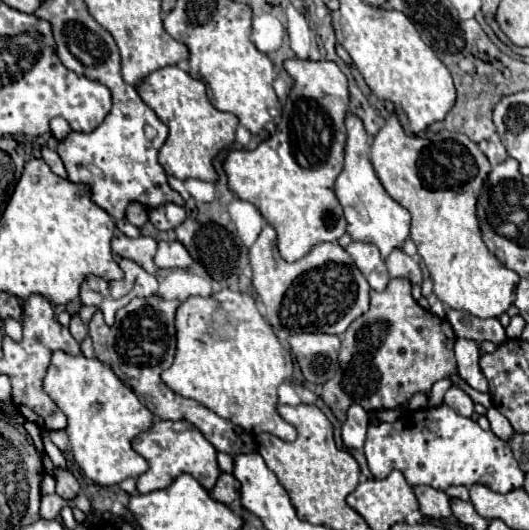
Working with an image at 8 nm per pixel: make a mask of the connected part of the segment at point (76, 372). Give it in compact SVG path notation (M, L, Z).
M55 351L51 355L51 363L47 367L45 379L43 379L43 391L57 403L57 407L65 413L69 427L67 427L67 435L69 435L69 443L73 449L73 457L77 461L77 465L81 467L81 471L95 483L99 485L117 485L127 477L139 477L141 473L147 471L147 461L135 453L131 449L131 439L143 431L147 431L153 423L153 415L151 411L137 399L137 395L125 387L117 375L113 375L113 371L103 365L97 359L87 359L83 355L67 355L63 351Z

